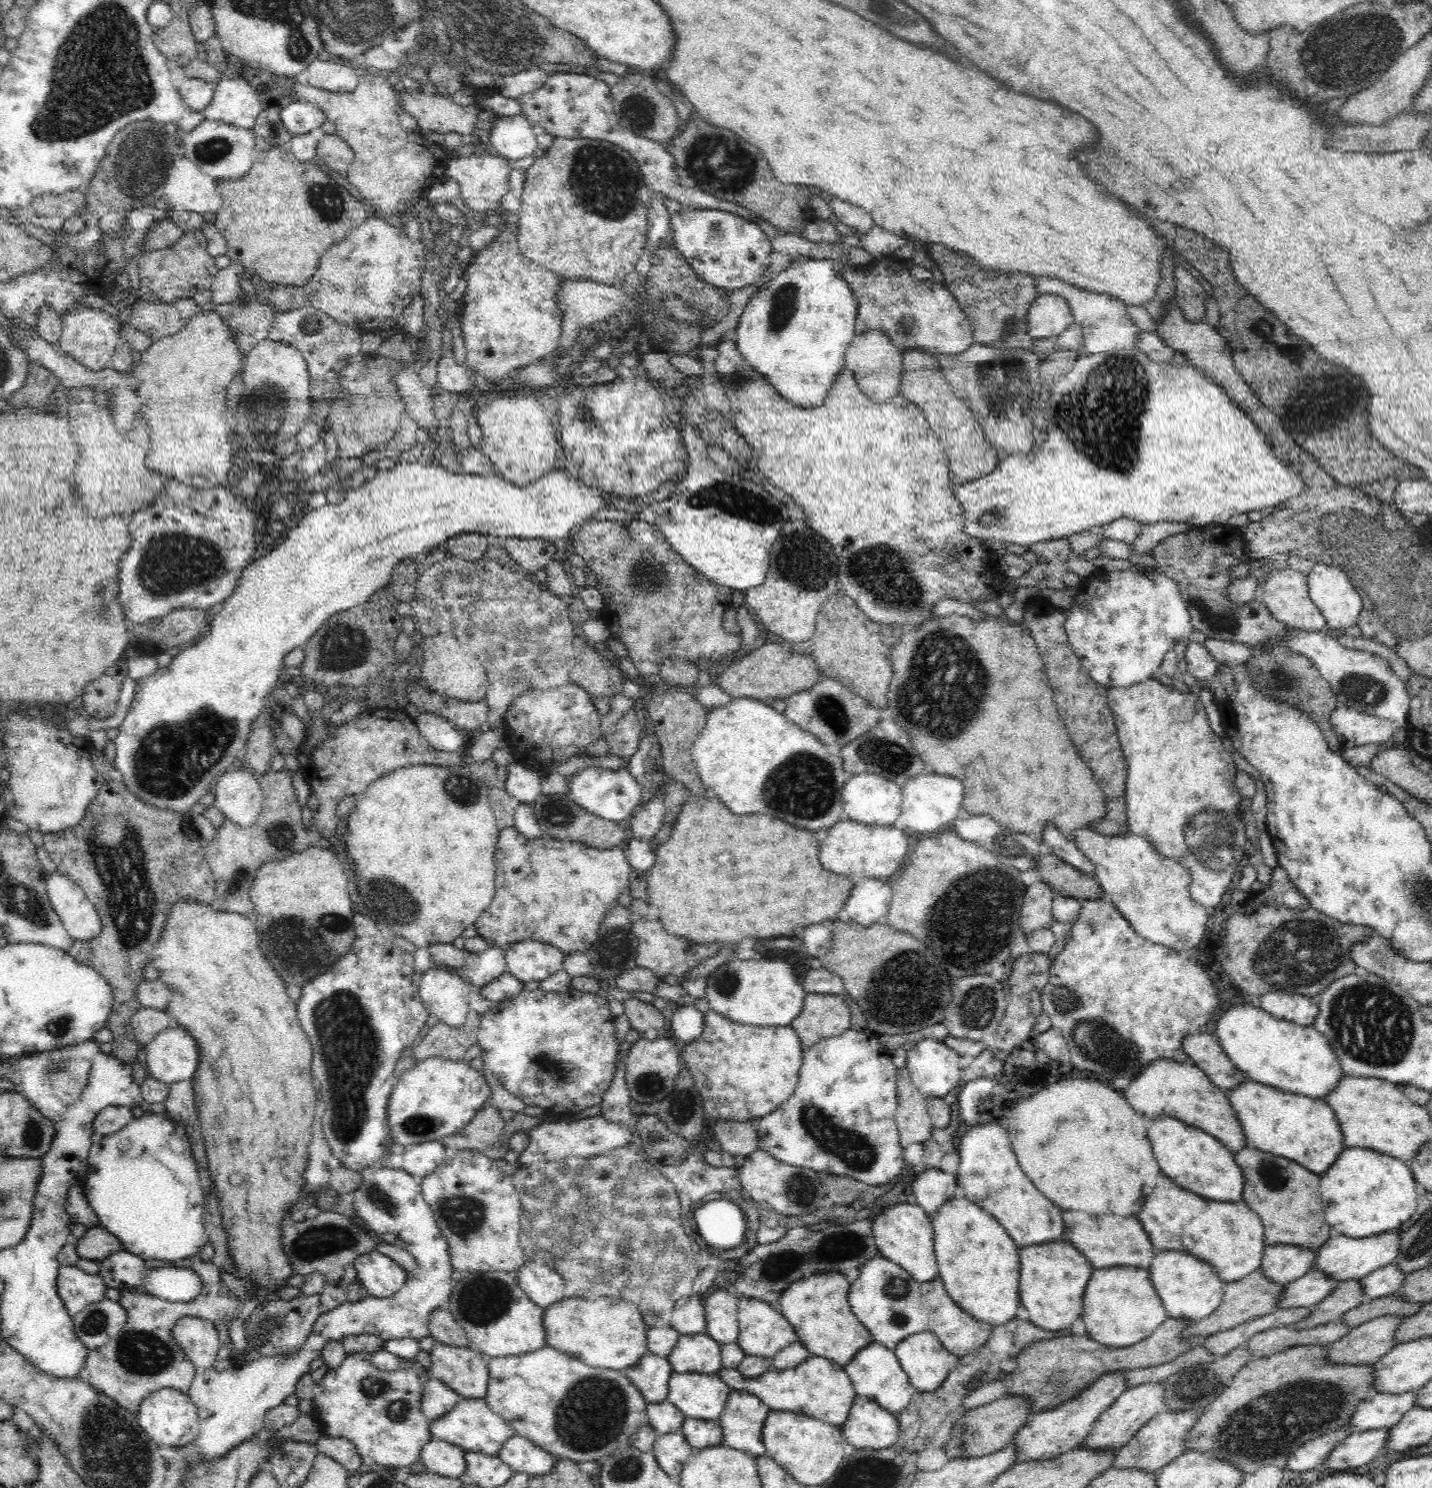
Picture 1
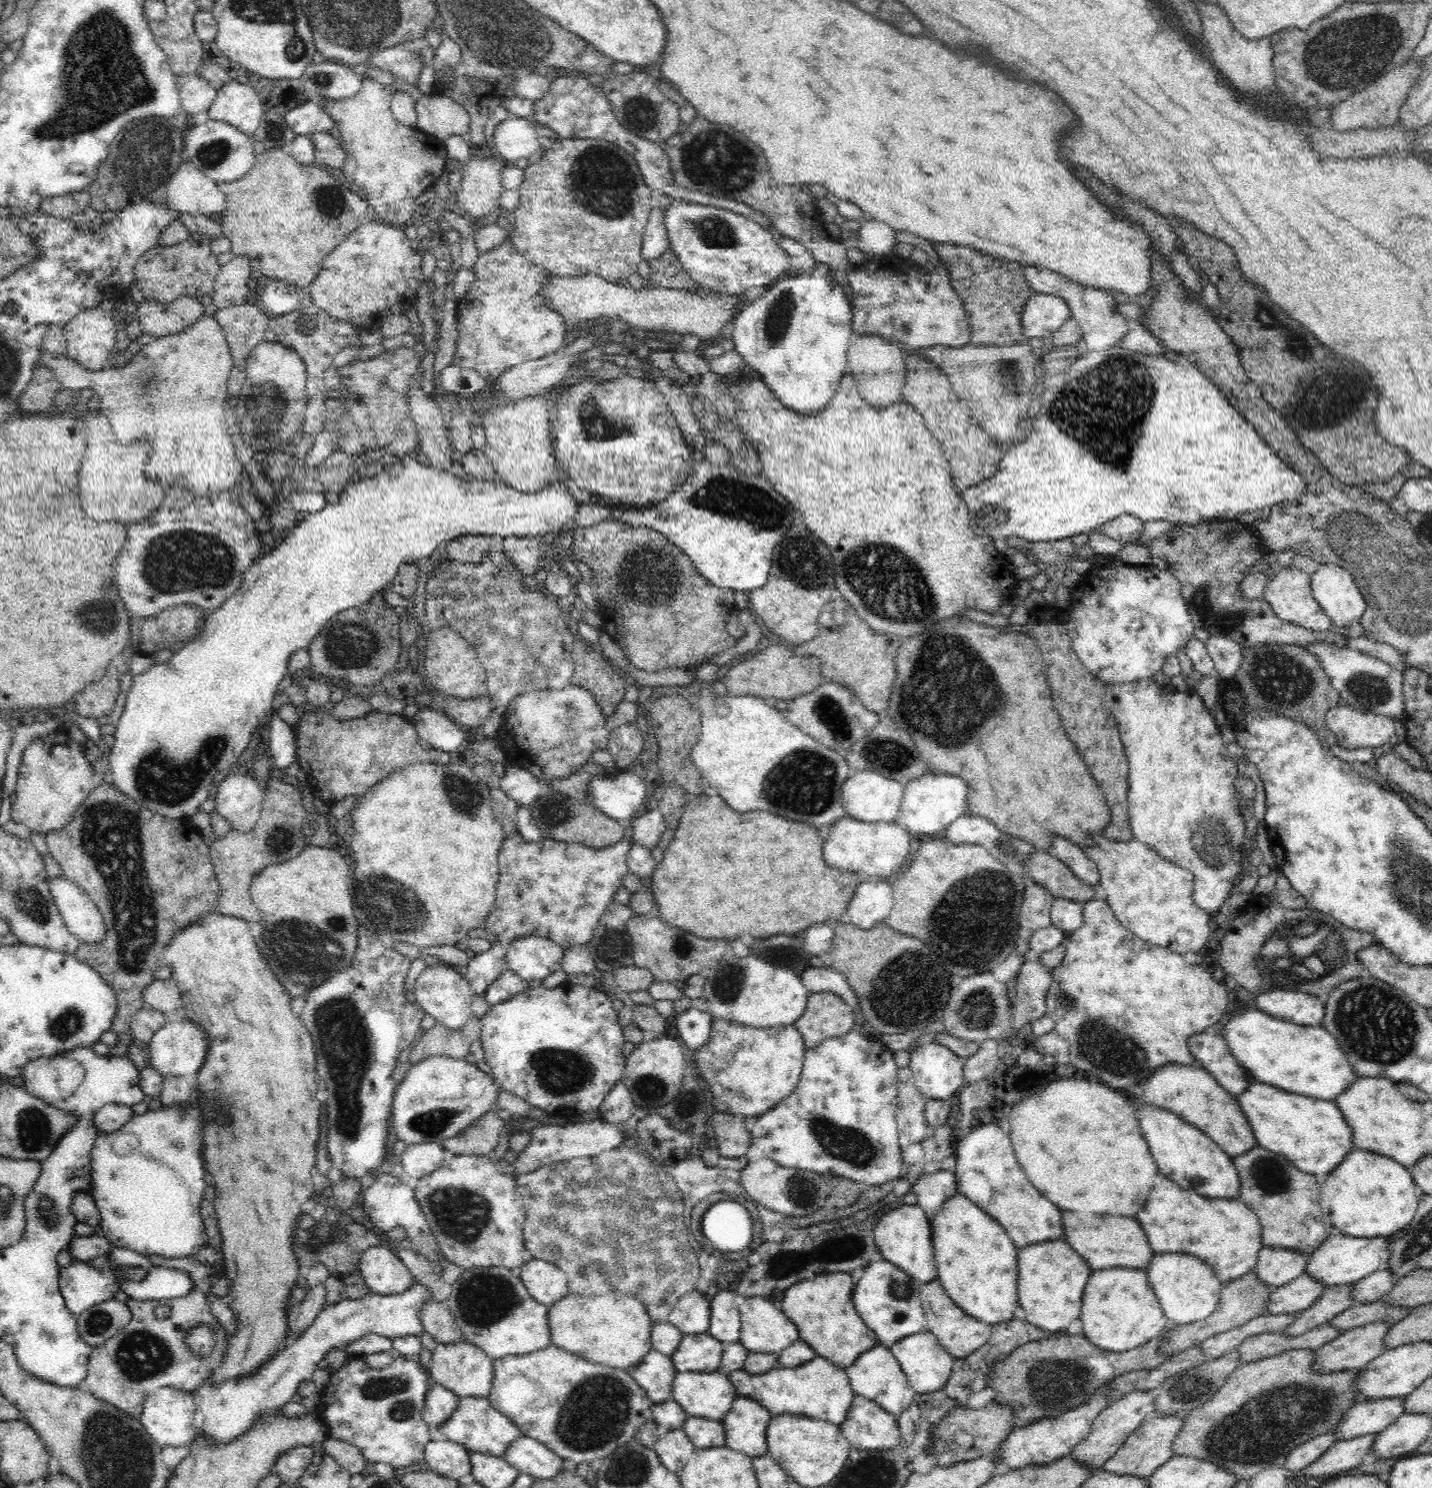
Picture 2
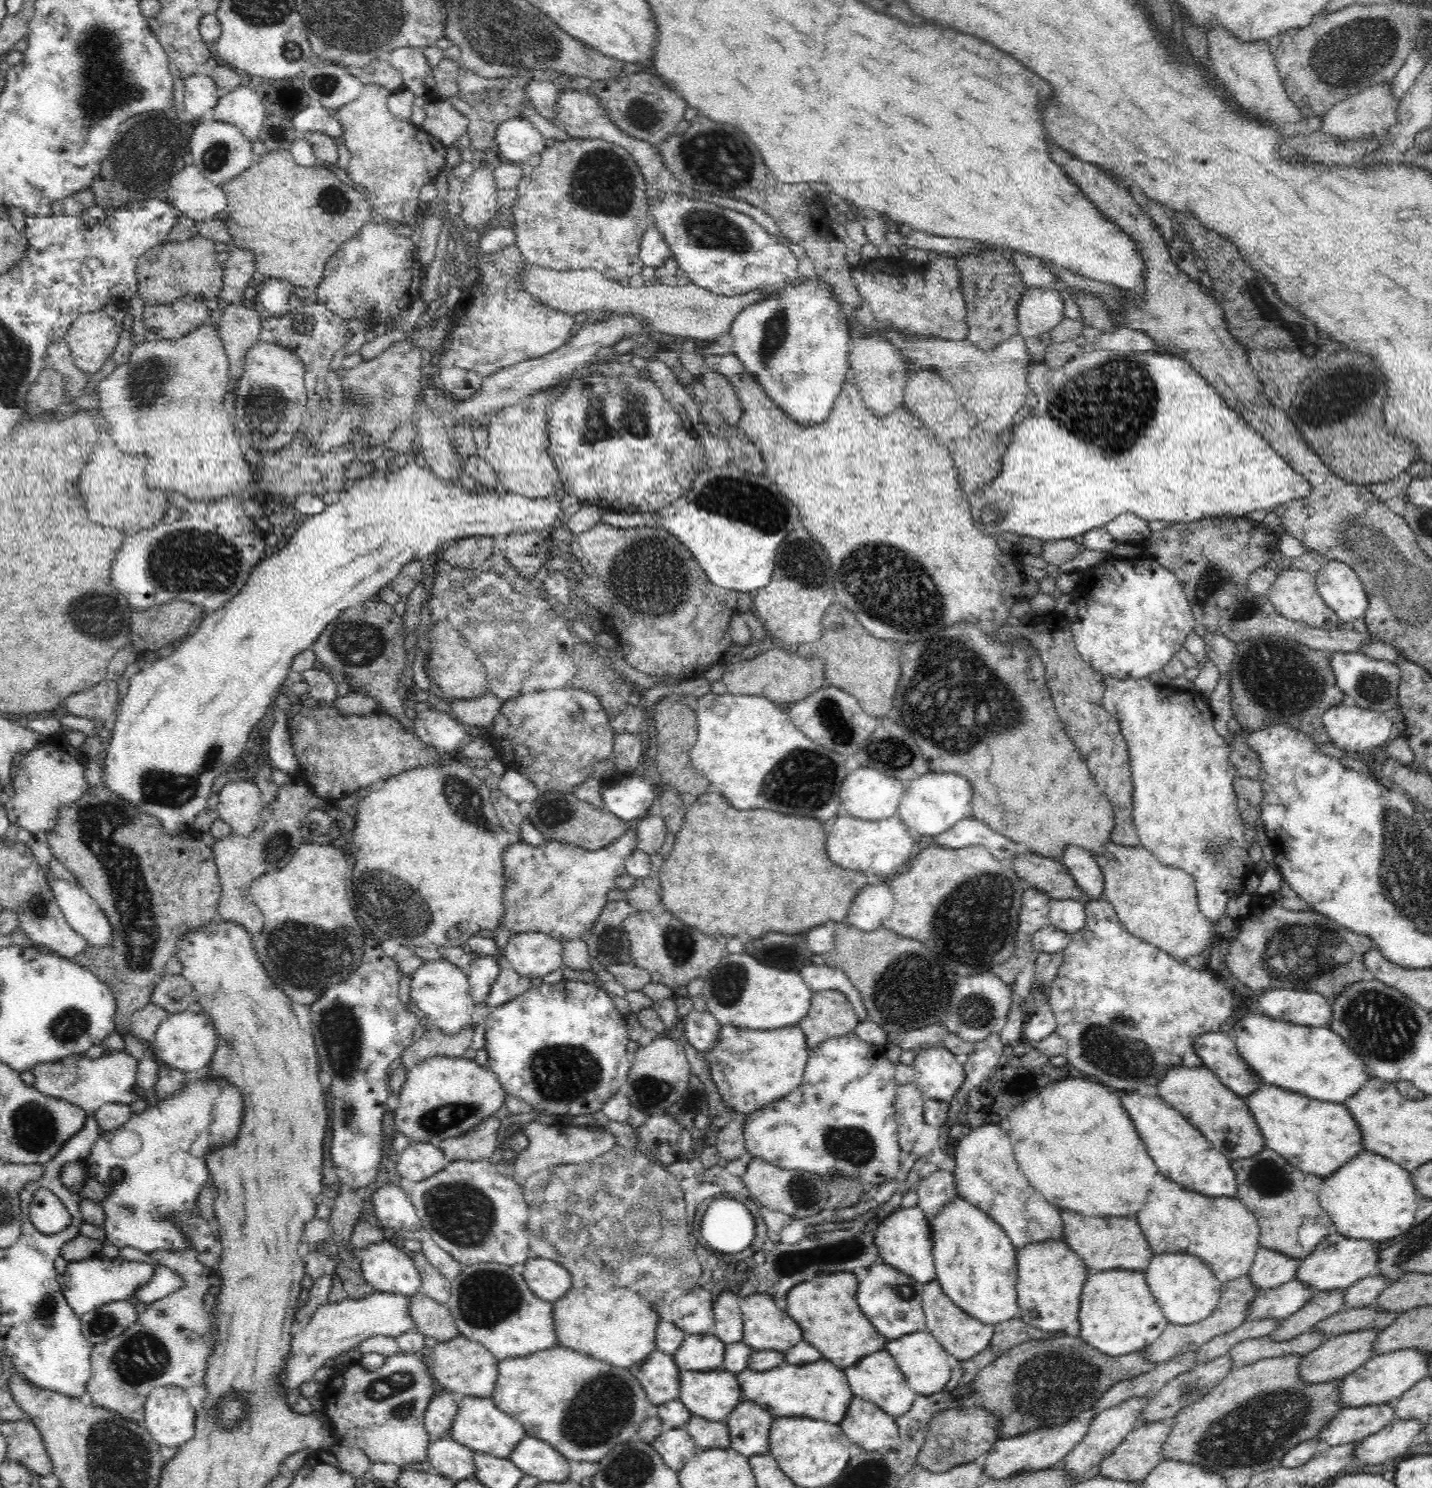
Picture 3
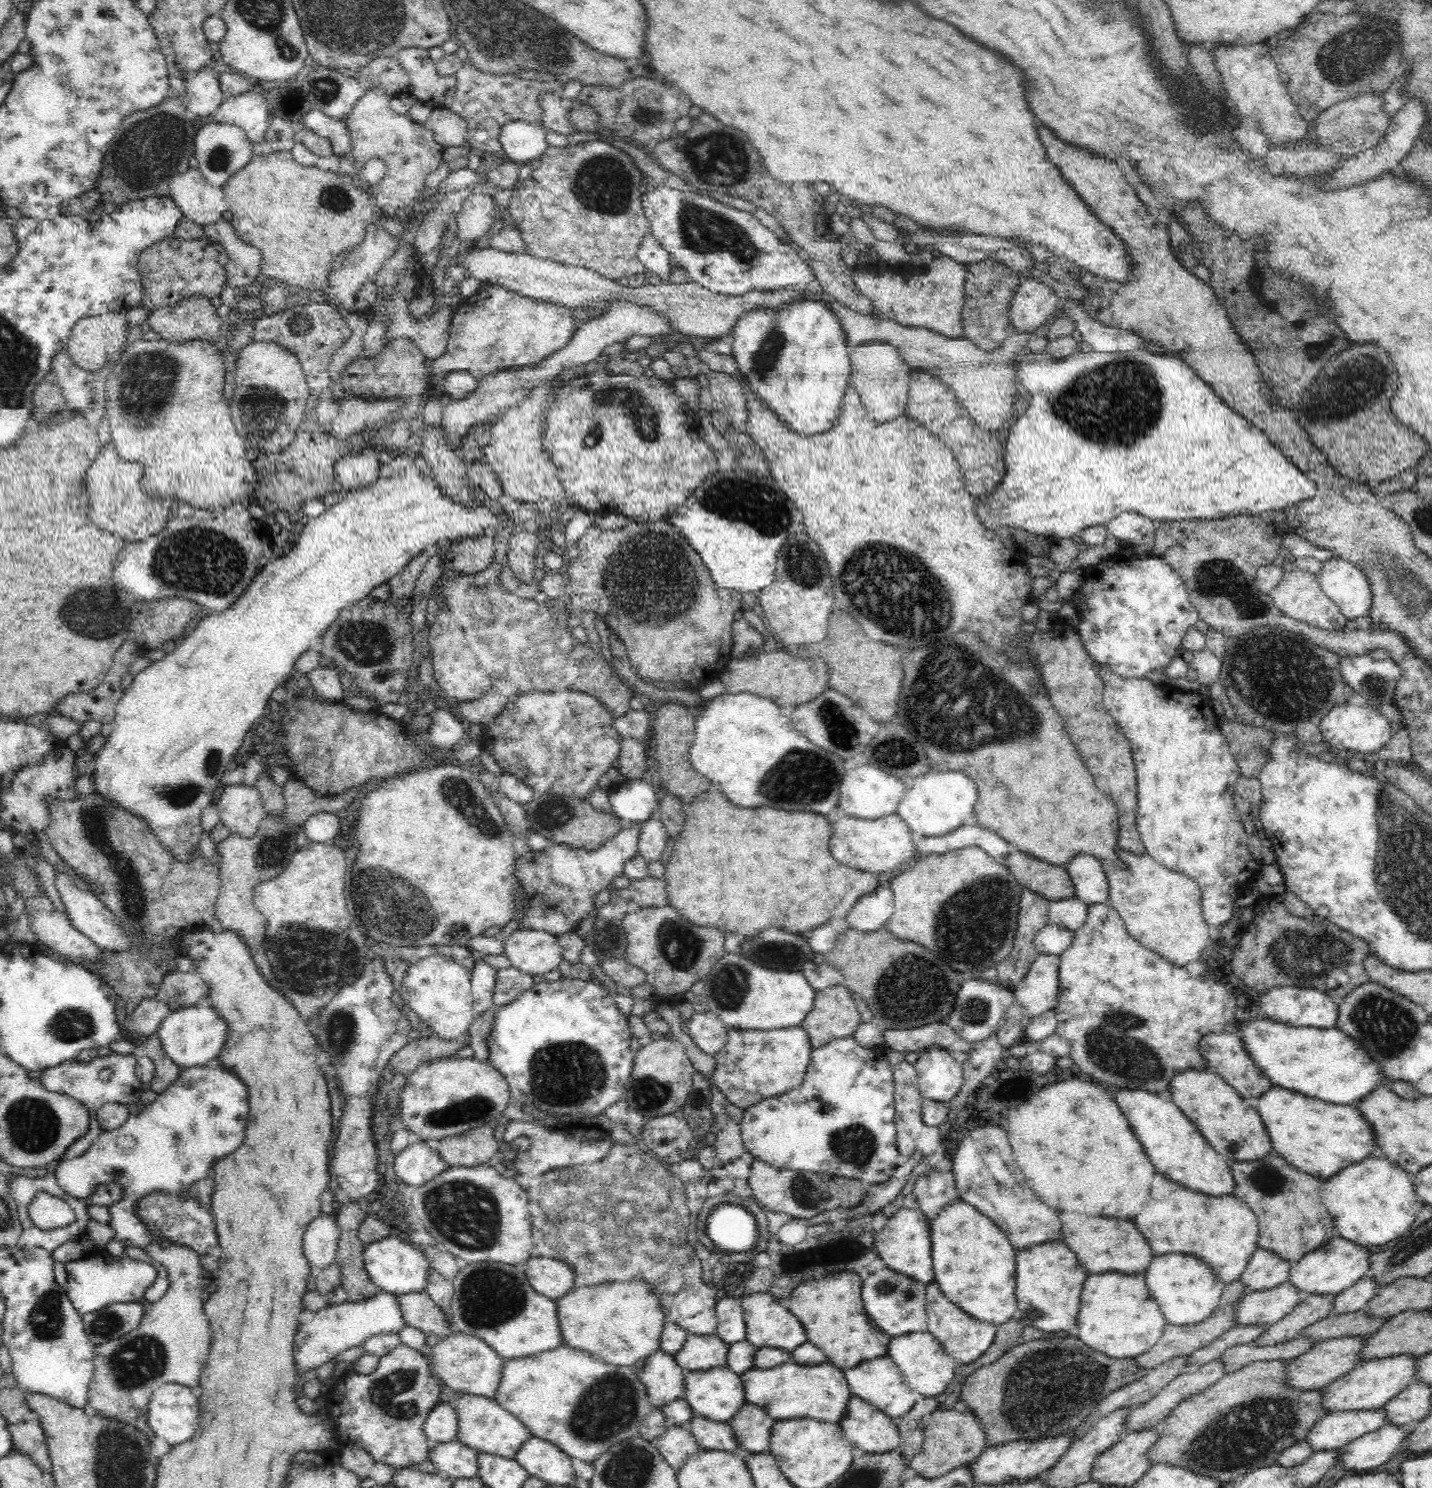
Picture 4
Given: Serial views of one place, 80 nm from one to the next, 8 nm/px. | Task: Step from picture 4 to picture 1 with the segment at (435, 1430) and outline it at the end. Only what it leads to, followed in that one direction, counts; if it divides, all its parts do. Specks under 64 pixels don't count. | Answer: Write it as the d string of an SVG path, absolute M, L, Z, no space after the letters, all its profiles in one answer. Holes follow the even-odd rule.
M421 1369L424 1390L422 1390L421 1409L429 1422L448 1414L462 1398L446 1384L430 1374L428 1369Z

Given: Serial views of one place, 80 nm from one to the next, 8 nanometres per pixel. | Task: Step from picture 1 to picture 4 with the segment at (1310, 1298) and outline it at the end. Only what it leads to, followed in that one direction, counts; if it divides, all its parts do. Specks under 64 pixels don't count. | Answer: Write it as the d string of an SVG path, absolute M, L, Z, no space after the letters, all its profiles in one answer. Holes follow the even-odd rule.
M1290 1281L1263 1291L1248 1292L1234 1308L1236 1325L1272 1325L1288 1316L1304 1295Z

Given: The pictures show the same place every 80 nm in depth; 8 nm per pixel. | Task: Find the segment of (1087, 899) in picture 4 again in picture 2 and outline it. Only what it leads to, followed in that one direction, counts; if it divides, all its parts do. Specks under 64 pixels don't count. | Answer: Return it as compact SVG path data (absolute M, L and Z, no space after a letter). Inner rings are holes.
M1054 834L1051 847L1047 851L1067 864L1083 882L1090 884L1092 887L1100 884L1097 864L1085 855L1084 849L1080 845Z

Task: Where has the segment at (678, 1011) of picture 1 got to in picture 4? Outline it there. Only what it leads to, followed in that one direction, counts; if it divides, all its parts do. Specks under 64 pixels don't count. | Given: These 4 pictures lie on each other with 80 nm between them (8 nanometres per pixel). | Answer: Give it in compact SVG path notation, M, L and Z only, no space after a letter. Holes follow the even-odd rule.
M696 1012L687 1025L687 1033L692 1037L696 1046L706 1054L714 1056L729 1039L729 1027L712 1012Z

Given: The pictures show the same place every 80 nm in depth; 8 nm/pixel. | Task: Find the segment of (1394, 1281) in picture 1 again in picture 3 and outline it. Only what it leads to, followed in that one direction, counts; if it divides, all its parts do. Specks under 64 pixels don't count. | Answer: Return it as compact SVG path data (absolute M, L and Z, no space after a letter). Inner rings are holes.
M1376 1272L1358 1282L1355 1282L1344 1292L1344 1304L1340 1311L1349 1311L1376 1303L1380 1292L1386 1288L1389 1281L1384 1275Z

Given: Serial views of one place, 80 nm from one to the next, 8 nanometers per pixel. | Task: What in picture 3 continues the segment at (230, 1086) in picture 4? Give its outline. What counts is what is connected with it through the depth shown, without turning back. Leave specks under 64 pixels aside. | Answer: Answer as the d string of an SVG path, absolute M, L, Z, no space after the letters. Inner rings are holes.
M204 1078L192 1082L187 1079L184 1088L176 1092L172 1098L160 1100L157 1105L147 1107L140 1114L133 1113L123 1124L124 1130L132 1130L140 1137L142 1147L136 1154L127 1158L117 1158L110 1146L114 1131L101 1131L86 1162L72 1162L64 1166L60 1172L60 1179L64 1186L76 1192L85 1185L88 1177L92 1177L108 1188L107 1197L99 1202L105 1212L105 1221L101 1227L105 1230L107 1242L114 1246L137 1248L149 1254L158 1250L170 1252L190 1250L190 1241L184 1235L184 1231L174 1225L172 1214L198 1211L196 1198L210 1178L206 1162L208 1150L220 1148L220 1144L228 1144L236 1138L236 1132L240 1130L240 1124L242 1124L242 1112L244 1112L244 1102L238 1088L230 1086L228 1082L214 1082ZM114 1168L122 1170L122 1174L118 1174L118 1178L122 1178L118 1184L110 1184Z

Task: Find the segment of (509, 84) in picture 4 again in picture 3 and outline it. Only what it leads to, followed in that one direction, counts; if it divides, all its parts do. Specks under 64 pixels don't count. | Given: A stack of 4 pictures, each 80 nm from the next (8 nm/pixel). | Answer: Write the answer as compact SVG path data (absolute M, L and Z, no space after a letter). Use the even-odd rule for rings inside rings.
M459 70L456 77L458 92L449 98L452 106L469 120L467 134L471 147L480 155L493 156L498 150L495 136L501 122L511 118L524 117L519 104L528 98L526 87L531 81L527 76L510 76L502 78L484 78L471 70Z

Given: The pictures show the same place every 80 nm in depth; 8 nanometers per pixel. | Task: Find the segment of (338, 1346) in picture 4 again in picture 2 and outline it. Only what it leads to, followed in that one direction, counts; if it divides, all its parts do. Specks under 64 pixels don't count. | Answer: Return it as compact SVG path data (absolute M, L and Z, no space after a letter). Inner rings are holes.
M416 1280L410 1288L396 1295L367 1294L359 1299L347 1298L325 1306L294 1344L270 1357L258 1372L242 1380L226 1380L222 1384L215 1384L211 1376L202 1382L202 1386L190 1392L197 1408L204 1415L201 1433L215 1444L228 1444L244 1435L262 1416L267 1416L267 1411L280 1408L290 1401L298 1392L300 1384L304 1380L311 1380L318 1363L330 1349L340 1348L344 1351L349 1342L367 1334L379 1334L391 1339L421 1336L424 1334L424 1325L420 1319L420 1306L431 1299L430 1289Z

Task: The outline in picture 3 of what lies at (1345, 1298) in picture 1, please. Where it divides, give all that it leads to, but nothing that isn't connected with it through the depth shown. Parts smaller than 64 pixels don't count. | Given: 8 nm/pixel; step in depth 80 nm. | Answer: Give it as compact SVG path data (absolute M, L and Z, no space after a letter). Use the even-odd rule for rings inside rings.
M1344 1289L1314 1291L1311 1298L1298 1312L1278 1324L1278 1328L1268 1335L1272 1341L1285 1341L1310 1331L1321 1320L1335 1315L1344 1304Z

